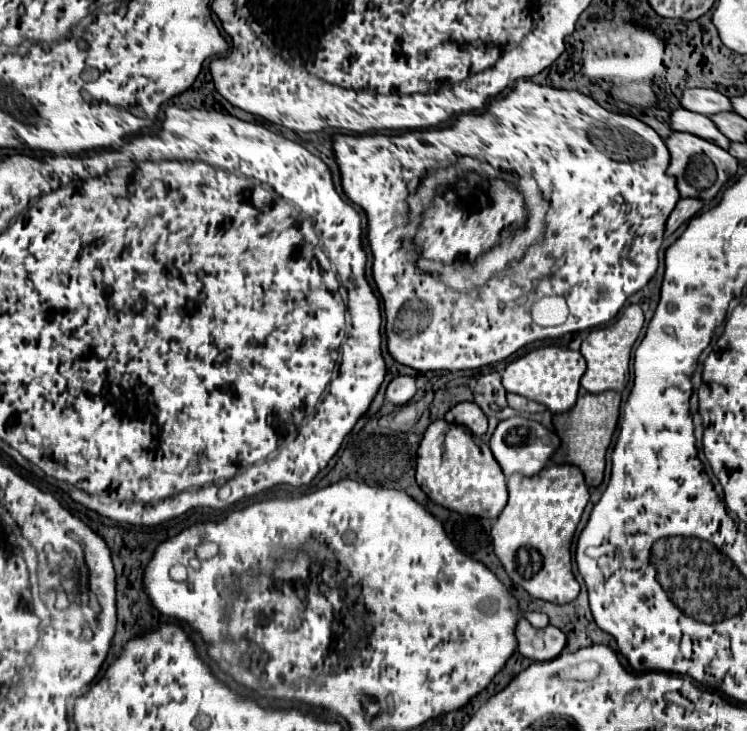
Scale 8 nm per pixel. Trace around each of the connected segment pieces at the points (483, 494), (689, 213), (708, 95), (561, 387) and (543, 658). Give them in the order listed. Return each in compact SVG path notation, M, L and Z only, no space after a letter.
M435 420L423 434L423 440L417 450L417 484L435 504L441 504L441 506L445 506L453 512L465 514L465 516L479 516L479 518L495 520L507 504L505 476L503 476L499 464L493 460L489 446L485 442L481 442L479 438L475 438L467 426L447 422L447 420Z
M681 198L675 206L675 210L671 212L669 220L667 220L667 236L673 234L683 222L687 222L689 218L693 218L699 210L703 208L703 200L697 198Z
M689 88L683 92L681 106L691 112L703 112L705 116L713 116L715 112L731 110L731 100L719 90L711 88Z
M547 346L533 350L521 356L519 360L511 362L503 372L503 386L507 392L521 394L529 400L547 406L553 414L563 414L575 404L579 380L583 374L585 374L585 358L581 356L581 352L565 350L559 346Z
M519 620L517 624L517 640L519 640L519 652L535 662L547 662L557 658L565 644L567 638L565 634L555 628L555 626L545 626L545 628L531 628L525 620Z

